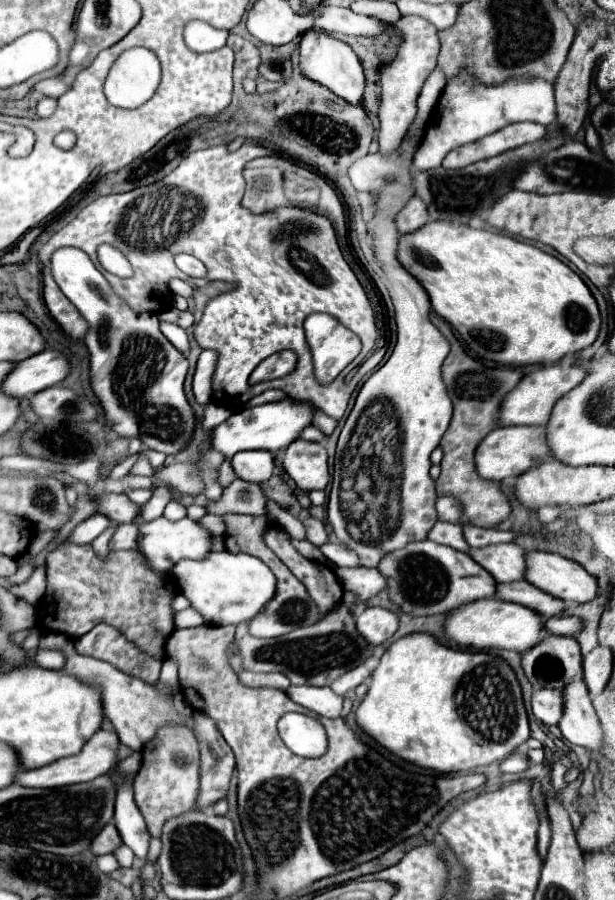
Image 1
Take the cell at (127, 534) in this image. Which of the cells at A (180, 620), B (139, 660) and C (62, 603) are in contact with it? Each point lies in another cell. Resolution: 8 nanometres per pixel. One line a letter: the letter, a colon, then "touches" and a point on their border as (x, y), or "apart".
A: apart
B: apart
C: touches (123, 550)

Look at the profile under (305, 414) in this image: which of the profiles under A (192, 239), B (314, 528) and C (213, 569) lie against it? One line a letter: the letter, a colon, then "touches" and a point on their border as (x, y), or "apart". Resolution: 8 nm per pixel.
A: touches (300, 400)
B: apart
C: apart

